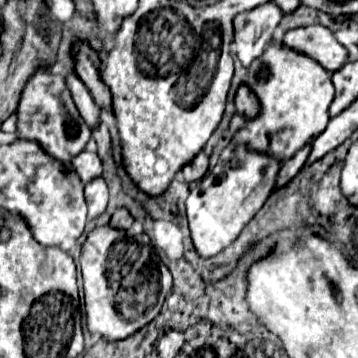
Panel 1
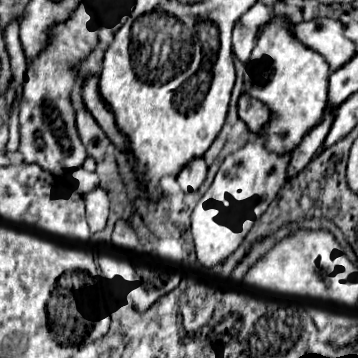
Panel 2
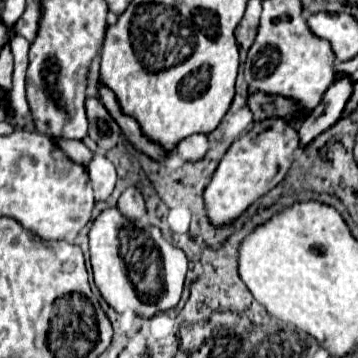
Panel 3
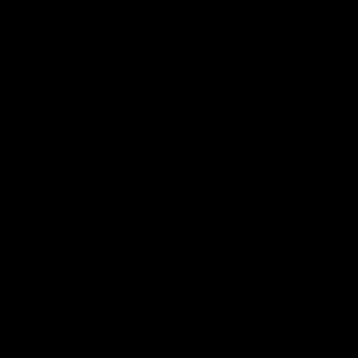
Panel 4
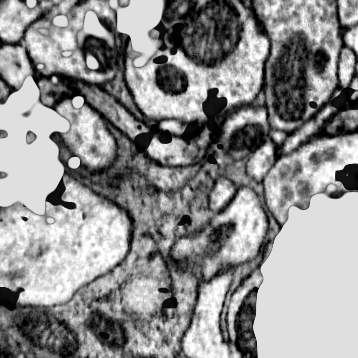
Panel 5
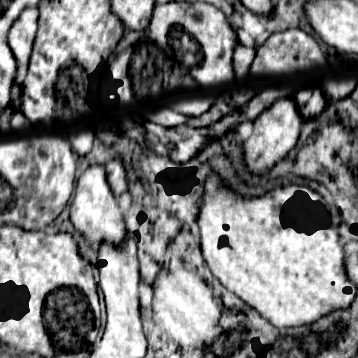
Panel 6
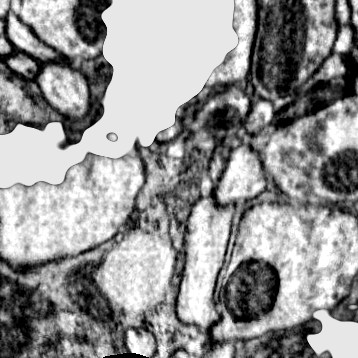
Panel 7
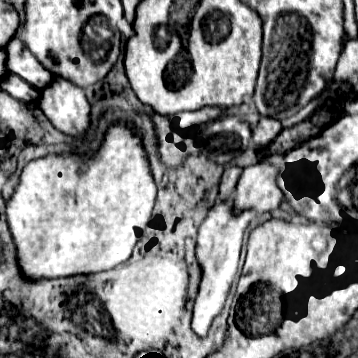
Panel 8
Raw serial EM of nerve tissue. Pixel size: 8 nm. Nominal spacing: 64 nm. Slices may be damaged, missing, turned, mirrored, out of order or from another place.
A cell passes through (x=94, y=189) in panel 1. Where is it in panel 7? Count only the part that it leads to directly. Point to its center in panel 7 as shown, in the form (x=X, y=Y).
(x=261, y=113)

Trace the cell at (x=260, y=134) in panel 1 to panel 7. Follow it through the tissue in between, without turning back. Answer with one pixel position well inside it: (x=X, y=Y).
(x=69, y=0)

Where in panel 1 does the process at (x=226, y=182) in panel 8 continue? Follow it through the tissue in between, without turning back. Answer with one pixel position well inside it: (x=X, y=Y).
(x=122, y=219)

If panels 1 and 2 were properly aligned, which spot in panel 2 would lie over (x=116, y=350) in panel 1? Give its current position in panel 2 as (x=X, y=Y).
(x=134, y=330)

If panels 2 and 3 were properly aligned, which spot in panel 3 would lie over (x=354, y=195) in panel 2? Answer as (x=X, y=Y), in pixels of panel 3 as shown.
(x=357, y=182)

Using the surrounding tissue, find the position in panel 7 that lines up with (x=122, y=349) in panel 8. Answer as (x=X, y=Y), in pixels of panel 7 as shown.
(x=108, y=321)

